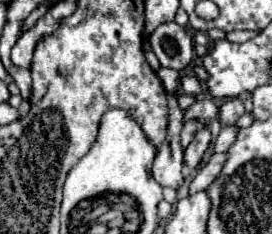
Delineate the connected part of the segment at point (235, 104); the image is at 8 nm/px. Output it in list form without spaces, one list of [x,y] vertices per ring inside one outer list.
[[[230,98],[220,106],[220,124],[228,126],[228,124],[236,124],[238,118],[244,114],[244,102],[240,98]]]

